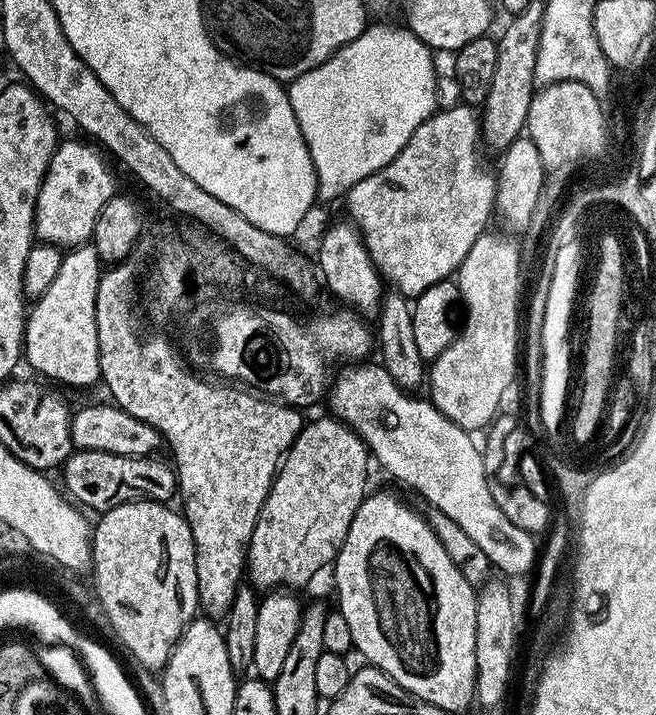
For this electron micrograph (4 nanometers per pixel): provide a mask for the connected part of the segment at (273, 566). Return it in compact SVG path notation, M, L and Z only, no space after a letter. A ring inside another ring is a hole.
M328 416L321 420L309 419L305 423L280 465L266 502L262 502L254 534L248 543L246 561L246 572L251 585L258 590L300 590L303 584L310 583L327 564L329 567L342 550L346 534L350 534L350 522L354 522L358 506L362 506L365 496L369 495L370 453L367 444L343 420Z

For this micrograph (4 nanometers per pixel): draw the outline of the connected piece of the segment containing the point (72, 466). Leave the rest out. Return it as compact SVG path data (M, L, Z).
M93 448L73 451L62 465L63 491L77 505L85 509L93 508L96 514L109 512L114 506L129 504L137 498L157 502L171 501L171 496L175 497L178 492L176 469L167 459L159 460L158 457L156 454L123 456L113 452L99 452Z

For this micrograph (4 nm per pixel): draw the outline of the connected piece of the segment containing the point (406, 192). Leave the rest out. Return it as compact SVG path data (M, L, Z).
M459 106L460 108L448 108L437 110L426 122L422 122L422 126L418 126L418 130L414 130L414 134L410 138L410 142L406 142L406 146L402 146L400 153L392 159L386 166L382 166L382 170L378 170L374 174L370 174L366 178L362 178L362 182L358 182L352 189L346 193L346 201L348 200L348 212L351 223L360 229L360 234L364 238L364 244L368 248L370 258L374 262L377 272L385 281L388 281L399 293L405 298L415 298L422 295L426 289L435 284L441 284L443 280L449 279L464 263L466 254L470 254L470 246L474 246L474 242L478 242L478 238L483 236L489 227L488 219L493 219L494 209L496 207L496 179L493 169L484 165L484 160L480 157L480 148L482 149L482 124L478 119L478 112L472 106Z

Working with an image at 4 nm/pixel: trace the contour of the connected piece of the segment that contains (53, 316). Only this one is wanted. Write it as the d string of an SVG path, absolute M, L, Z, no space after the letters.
M77 246L64 252L64 261L50 290L31 305L26 316L22 356L34 371L78 388L100 380L96 291L101 275L102 261L95 248Z

